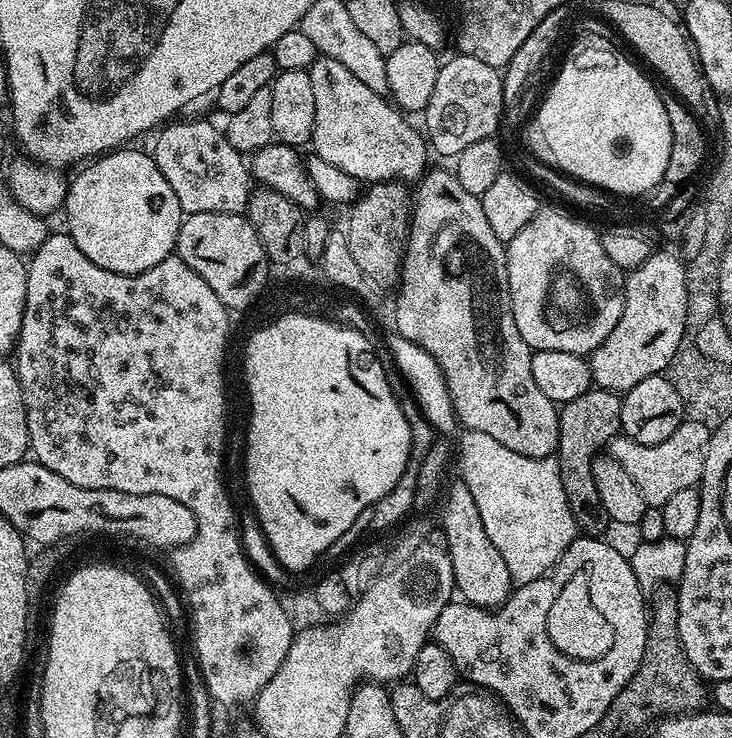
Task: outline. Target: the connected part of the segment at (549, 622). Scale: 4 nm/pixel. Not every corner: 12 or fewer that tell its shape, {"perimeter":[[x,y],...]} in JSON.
{"perimeter":[[576,574],[546,612],[550,646],[578,664],[616,652],[616,626]]}

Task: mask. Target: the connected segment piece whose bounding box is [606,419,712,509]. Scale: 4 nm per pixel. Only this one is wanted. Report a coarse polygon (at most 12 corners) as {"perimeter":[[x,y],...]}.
{"perimeter":[[685,419],[666,442],[620,434],[606,452],[662,509],[699,485],[711,428]]}

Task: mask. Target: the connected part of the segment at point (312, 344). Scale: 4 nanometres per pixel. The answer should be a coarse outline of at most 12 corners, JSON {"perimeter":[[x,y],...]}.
{"perimeter":[[365,333],[244,348],[246,496],[304,572],[413,455]]}

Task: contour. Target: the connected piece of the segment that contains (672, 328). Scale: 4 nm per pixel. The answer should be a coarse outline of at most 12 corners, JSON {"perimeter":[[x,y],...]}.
{"perimeter":[[679,255],[627,273],[622,318],[587,357],[619,394],[664,374],[685,343]]}

